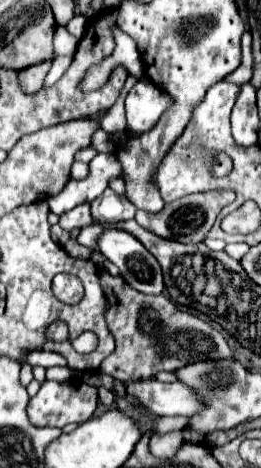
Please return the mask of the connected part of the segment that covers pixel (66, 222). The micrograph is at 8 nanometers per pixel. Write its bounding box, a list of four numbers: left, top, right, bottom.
[59,203,93,231]

